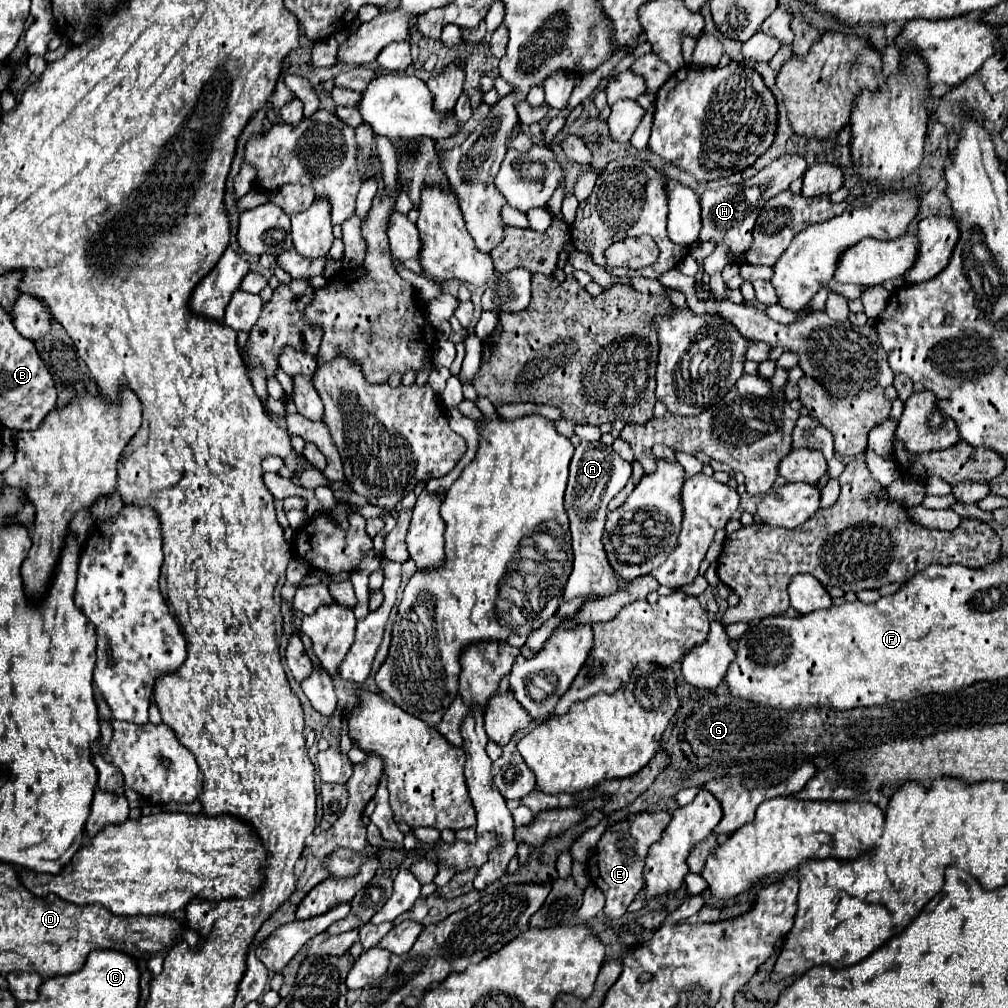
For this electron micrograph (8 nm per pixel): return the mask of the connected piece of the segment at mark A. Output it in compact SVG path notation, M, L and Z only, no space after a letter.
M581 442L575 448L575 454L571 458L571 468L569 468L569 482L567 482L567 492L565 492L565 510L569 516L569 530L573 536L573 572L565 584L563 600L575 600L575 598L587 598L587 596L597 596L605 598L613 592L617 592L617 578L615 570L611 568L607 554L603 550L603 532L605 532L605 522L607 522L607 504L623 490L627 480L631 478L631 464L619 458L619 454L611 446L603 446L601 442Z

